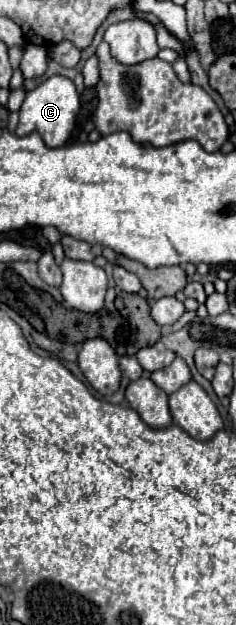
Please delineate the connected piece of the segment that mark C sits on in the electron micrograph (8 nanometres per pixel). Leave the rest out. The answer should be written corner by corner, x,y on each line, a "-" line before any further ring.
52,75
46,81
42,81
34,91
28,91
22,107
20,107
20,123
16,129
18,137
24,137
28,133
40,133
44,145
48,147
60,147
68,141
74,123
76,123
76,115
80,111
81,102
80,95
74,87
74,83
68,77
60,77
60,75

